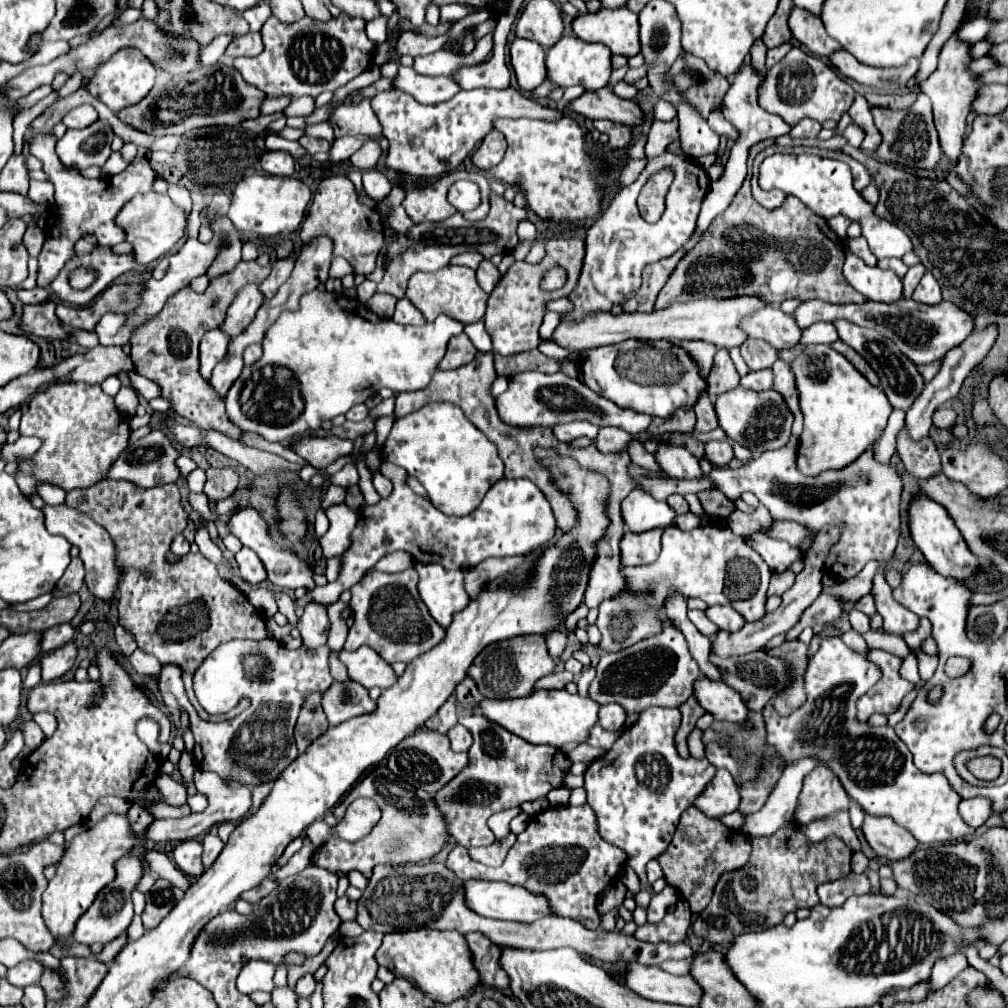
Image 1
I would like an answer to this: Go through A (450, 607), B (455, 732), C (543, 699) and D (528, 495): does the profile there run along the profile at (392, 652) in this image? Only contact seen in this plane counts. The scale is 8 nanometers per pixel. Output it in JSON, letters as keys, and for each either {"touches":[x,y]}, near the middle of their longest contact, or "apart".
{"A":{"touches":[423,601]},"B":"apart","C":"apart","D":{"touches":[358,581]}}

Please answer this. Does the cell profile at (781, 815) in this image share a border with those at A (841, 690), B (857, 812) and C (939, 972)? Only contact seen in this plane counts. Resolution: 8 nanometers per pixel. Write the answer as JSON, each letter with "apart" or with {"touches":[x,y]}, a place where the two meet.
{"A":{"touches":[804,757]},"B":"apart","C":"apart"}

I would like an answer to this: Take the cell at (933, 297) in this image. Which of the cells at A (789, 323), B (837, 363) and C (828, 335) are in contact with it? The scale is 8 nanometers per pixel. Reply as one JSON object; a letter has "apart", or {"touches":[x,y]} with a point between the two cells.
{"A":"apart","B":"apart","C":"apart"}

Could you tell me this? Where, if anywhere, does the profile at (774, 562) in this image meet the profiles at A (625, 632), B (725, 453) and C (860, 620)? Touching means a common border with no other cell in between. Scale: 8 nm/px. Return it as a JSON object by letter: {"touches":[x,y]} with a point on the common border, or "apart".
{"A":{"touches":[759,554]},"B":"apart","C":"apart"}

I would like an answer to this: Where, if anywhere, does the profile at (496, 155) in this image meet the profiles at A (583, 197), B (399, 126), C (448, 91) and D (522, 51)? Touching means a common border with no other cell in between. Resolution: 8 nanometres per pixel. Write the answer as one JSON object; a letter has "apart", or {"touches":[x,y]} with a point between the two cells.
{"A":{"touches":[505,150]},"B":{"touches":[480,143]},"C":"apart","D":"apart"}

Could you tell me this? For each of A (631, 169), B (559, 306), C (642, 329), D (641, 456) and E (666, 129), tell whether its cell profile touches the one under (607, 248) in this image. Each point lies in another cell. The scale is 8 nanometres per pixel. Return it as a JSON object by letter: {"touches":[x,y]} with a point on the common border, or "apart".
{"A":{"touches":[638,175]},"B":{"touches":[568,309]},"C":{"touches":[584,317]},"D":"apart","E":{"touches":[656,156]}}

